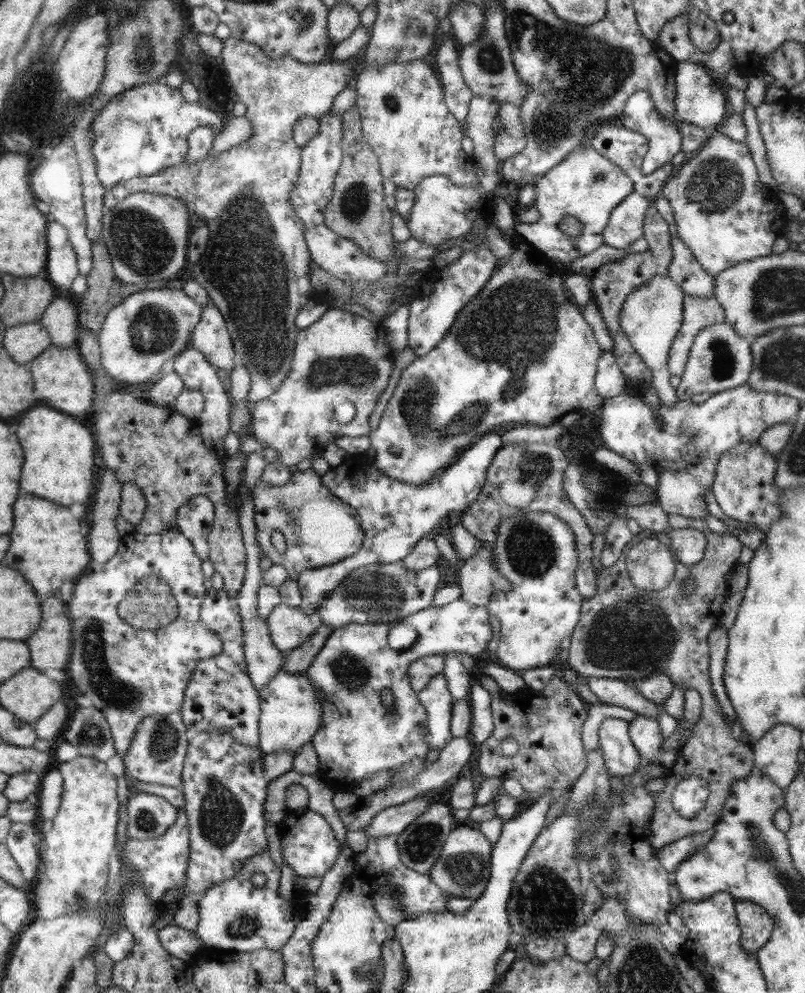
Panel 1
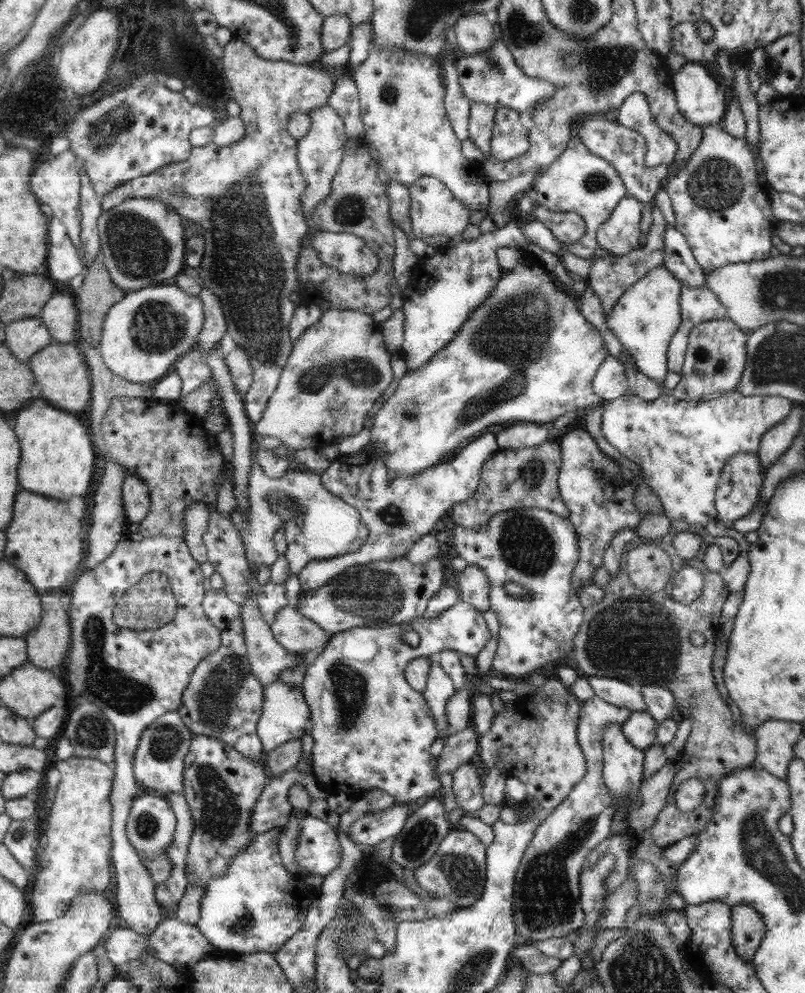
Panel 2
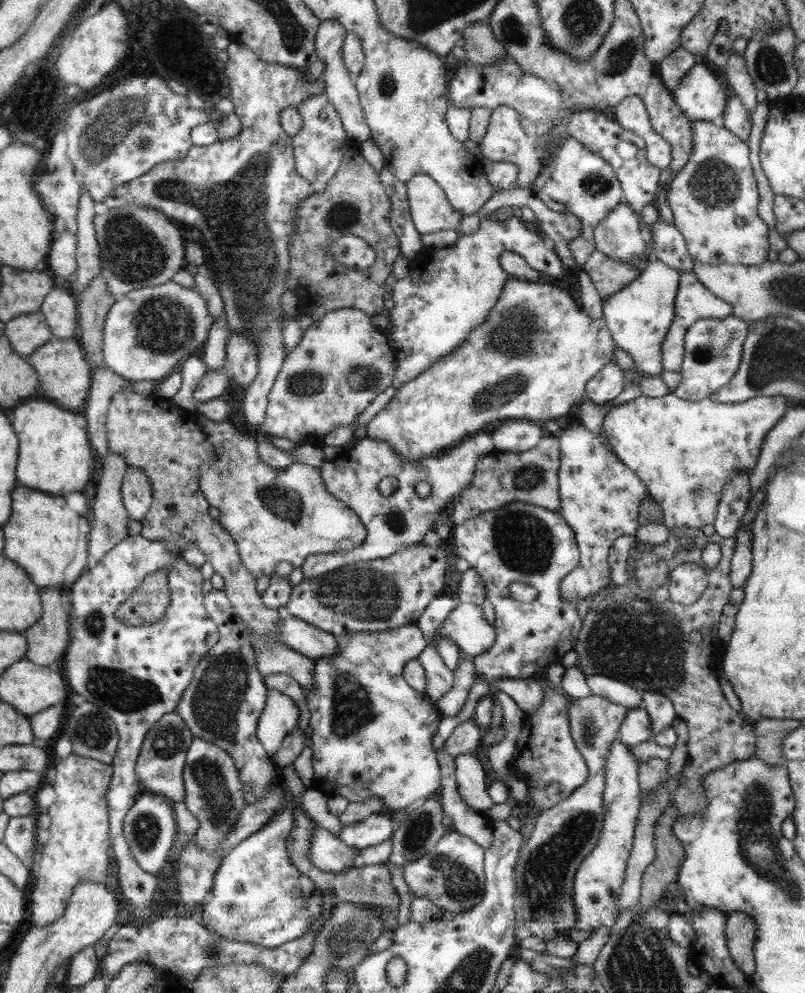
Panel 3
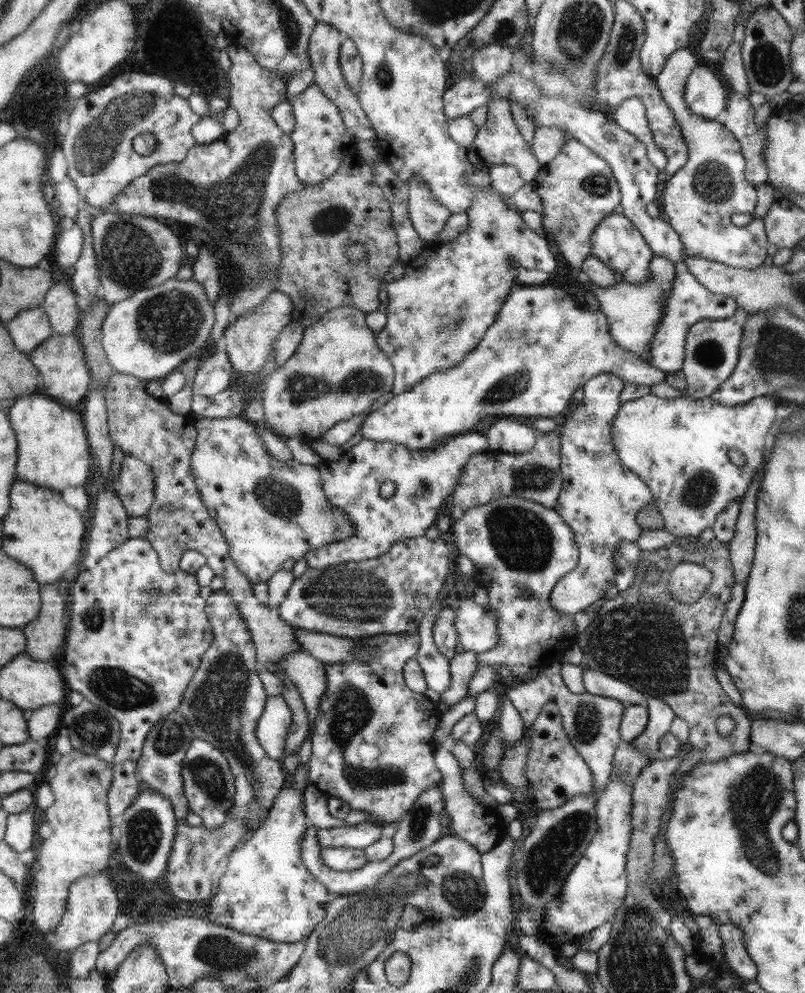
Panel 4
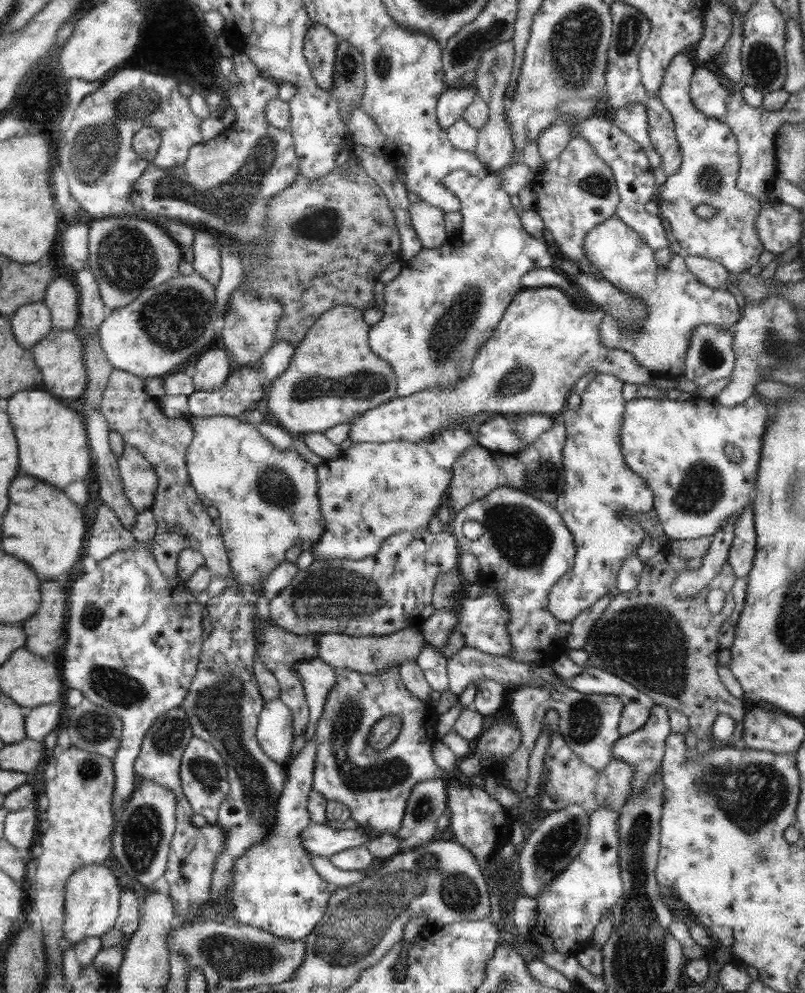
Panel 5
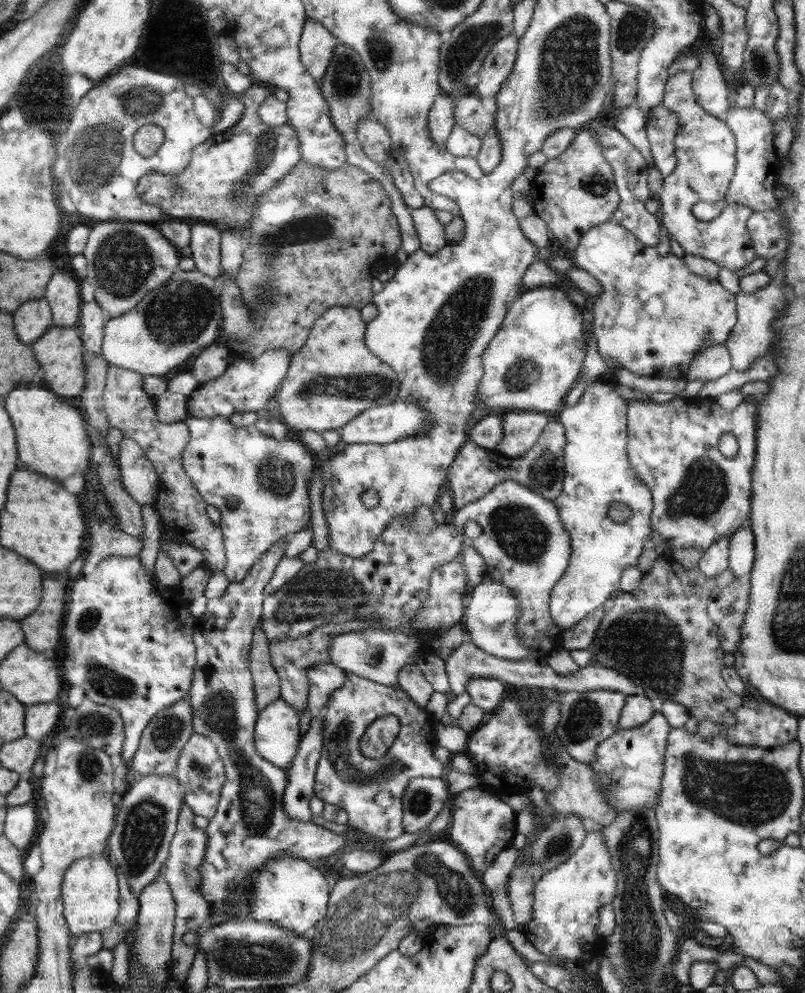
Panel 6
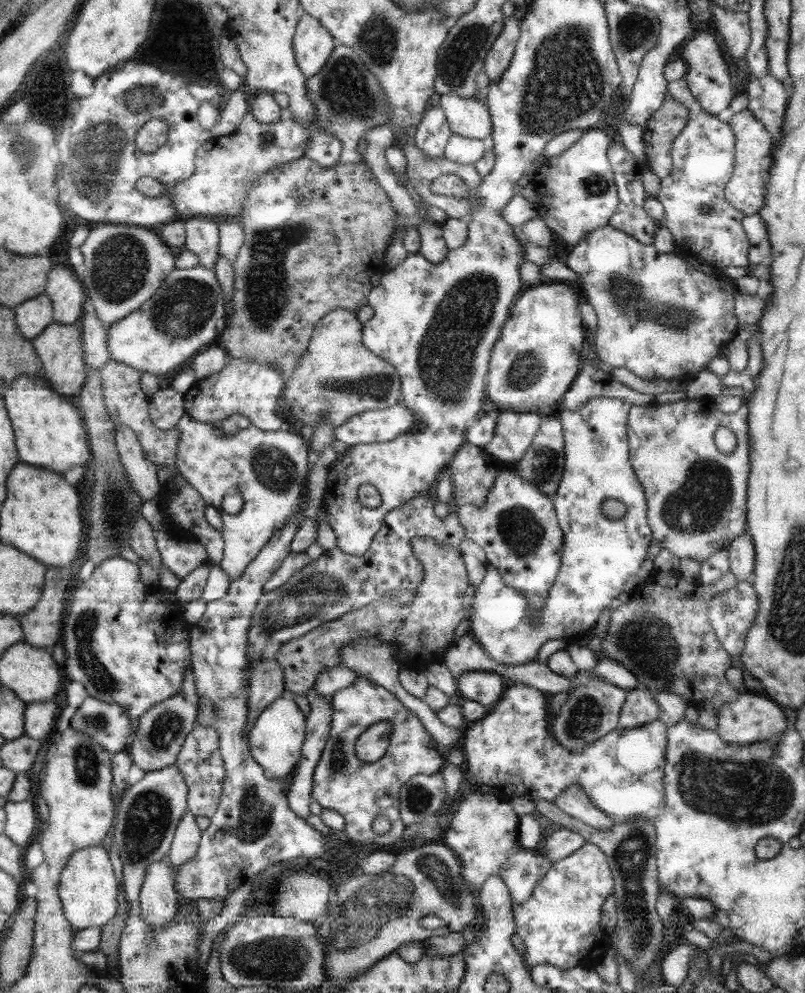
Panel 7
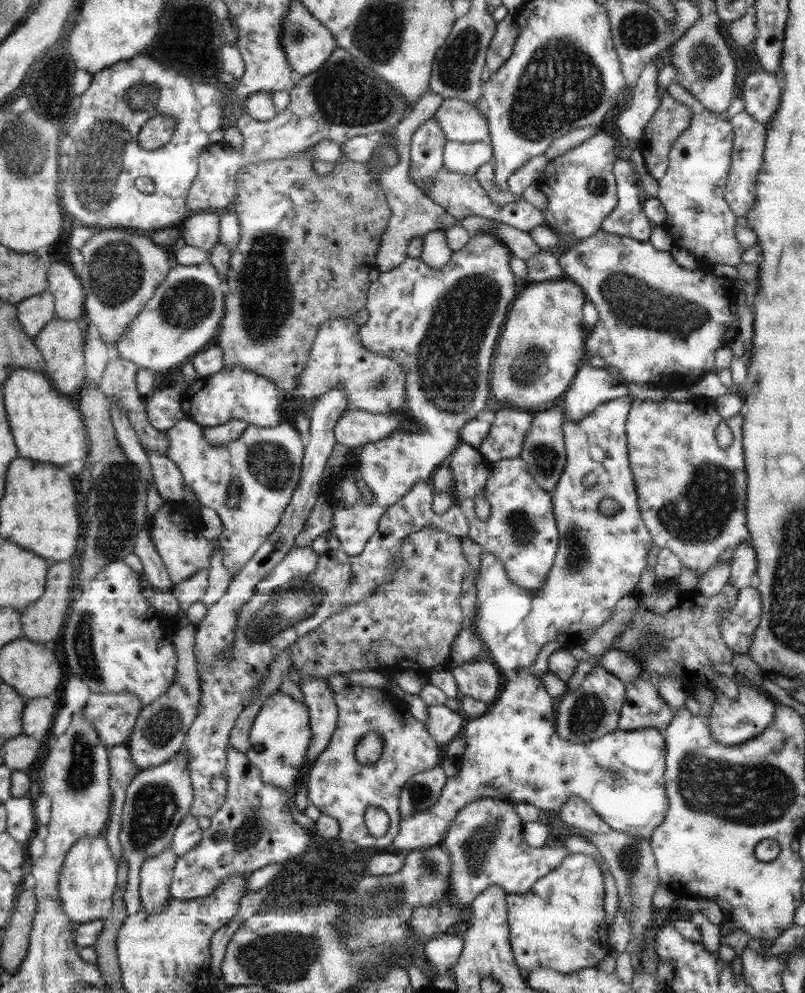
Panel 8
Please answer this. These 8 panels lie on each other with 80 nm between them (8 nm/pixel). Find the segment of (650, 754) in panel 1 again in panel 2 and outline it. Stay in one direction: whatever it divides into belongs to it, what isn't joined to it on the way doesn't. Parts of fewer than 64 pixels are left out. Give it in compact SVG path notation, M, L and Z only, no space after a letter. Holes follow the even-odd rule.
M631 711L623 722L622 730L636 748L645 751L655 743L657 722L646 711Z

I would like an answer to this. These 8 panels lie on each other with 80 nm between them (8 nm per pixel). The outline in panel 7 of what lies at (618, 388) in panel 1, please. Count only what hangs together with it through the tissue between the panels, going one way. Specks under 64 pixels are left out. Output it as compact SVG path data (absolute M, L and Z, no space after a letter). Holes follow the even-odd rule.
M593 396L582 408L564 409L560 413L565 441L565 465L559 487L552 496L558 524L564 535L560 572L542 605L541 619L537 623L522 592L504 584L500 573L487 564L486 576L475 588L474 603L467 618L470 620L468 633L492 660L508 666L528 664L535 659L547 640L563 639L565 642L576 643L583 632L593 628L600 615L607 612L610 602L624 591L628 577L637 575L647 558L646 550L653 536L647 523L647 498L629 459L627 420L630 407L622 399Z

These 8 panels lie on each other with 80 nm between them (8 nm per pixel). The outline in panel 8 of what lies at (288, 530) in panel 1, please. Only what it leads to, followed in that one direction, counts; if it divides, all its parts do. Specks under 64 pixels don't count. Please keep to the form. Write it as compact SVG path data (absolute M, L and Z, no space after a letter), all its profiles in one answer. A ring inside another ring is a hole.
M186 417L173 424L170 430L165 431L166 437L170 439L167 457L176 464L184 482L194 491L200 506L213 508L221 518L223 529L217 539L223 548L222 562L231 574L236 574L280 522L301 475L305 439L286 420L270 428L249 424L237 440L214 446L202 437L202 427Z

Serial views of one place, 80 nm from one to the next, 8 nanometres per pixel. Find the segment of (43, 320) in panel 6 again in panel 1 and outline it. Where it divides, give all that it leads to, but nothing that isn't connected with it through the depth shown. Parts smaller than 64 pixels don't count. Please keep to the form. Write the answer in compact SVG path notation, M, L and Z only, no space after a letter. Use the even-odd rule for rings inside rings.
M40 323L18 324L6 327L3 347L18 365L27 366L43 350L51 345L51 339Z

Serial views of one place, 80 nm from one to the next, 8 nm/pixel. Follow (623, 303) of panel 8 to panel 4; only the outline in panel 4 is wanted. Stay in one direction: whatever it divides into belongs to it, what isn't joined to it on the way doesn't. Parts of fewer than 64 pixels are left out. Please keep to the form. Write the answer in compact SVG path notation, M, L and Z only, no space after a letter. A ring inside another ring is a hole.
M618 210L598 223L598 226L592 231L590 242L590 255L599 258L602 264L615 270L622 283L643 284L651 278L649 268L654 254L642 233L634 228L633 222L630 222L630 219L620 214ZM684 261L675 264L675 279L671 291L668 293L664 319L660 320L660 328L656 330L652 342L650 342L649 356L652 356L653 368L658 368L665 374L677 373L682 369L685 356L685 341L692 325L701 320L724 320L732 317L737 310L736 301L722 294L714 294L696 280L696 277L688 270Z

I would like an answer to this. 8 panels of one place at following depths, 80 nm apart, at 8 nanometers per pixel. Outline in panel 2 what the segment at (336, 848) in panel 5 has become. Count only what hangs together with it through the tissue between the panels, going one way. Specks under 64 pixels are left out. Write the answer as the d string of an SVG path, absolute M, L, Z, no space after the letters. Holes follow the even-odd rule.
M396 803L392 808L362 816L349 828L347 835L350 841L376 847L384 840L395 838L406 824L408 816L412 816L414 812L408 805Z

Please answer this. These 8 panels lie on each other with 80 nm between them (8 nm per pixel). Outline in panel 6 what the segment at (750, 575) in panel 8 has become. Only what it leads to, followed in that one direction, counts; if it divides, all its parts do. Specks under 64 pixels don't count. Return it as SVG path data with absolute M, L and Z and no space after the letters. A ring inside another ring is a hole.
M749 523L740 527L730 539L729 569L735 577L751 575L753 565L756 563L755 536L749 528Z

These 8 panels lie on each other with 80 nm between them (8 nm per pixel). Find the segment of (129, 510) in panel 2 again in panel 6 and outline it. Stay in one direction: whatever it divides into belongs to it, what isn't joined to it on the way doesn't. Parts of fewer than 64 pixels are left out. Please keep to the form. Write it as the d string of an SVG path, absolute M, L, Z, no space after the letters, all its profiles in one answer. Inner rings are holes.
M124 435L116 460L126 492L142 505L155 504L159 491L159 478L153 464L145 457L142 448Z

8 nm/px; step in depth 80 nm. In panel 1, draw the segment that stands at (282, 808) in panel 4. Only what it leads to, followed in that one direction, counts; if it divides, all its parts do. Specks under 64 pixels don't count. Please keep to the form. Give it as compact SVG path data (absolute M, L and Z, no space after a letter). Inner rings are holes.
M264 852L264 854L260 854L260 856L252 856L252 858L248 858L248 860L244 861L243 867L241 868L241 871L234 875L232 878L229 878L228 880L224 880L223 883L211 886L205 893L204 896L201 897L201 899L197 902L197 905L199 906L199 924L197 929L195 930L195 933L197 934L197 937L202 940L202 942L205 944L205 948L207 950L216 950L217 952L228 952L233 950L234 953L241 953L241 952L252 952L255 950L258 950L260 948L269 948L270 950L281 950L282 946L288 942L288 939L294 934L294 929L296 927L296 924L299 922L299 912L304 906L304 897L306 895L306 892L300 889L300 886L297 890L297 892L292 896L292 899L285 899L280 893L280 877L281 877L281 869L276 866L276 864L272 861L272 858L270 858L269 852ZM255 872L262 872L264 876L266 876L266 883L262 887L257 887L252 883L252 874Z

